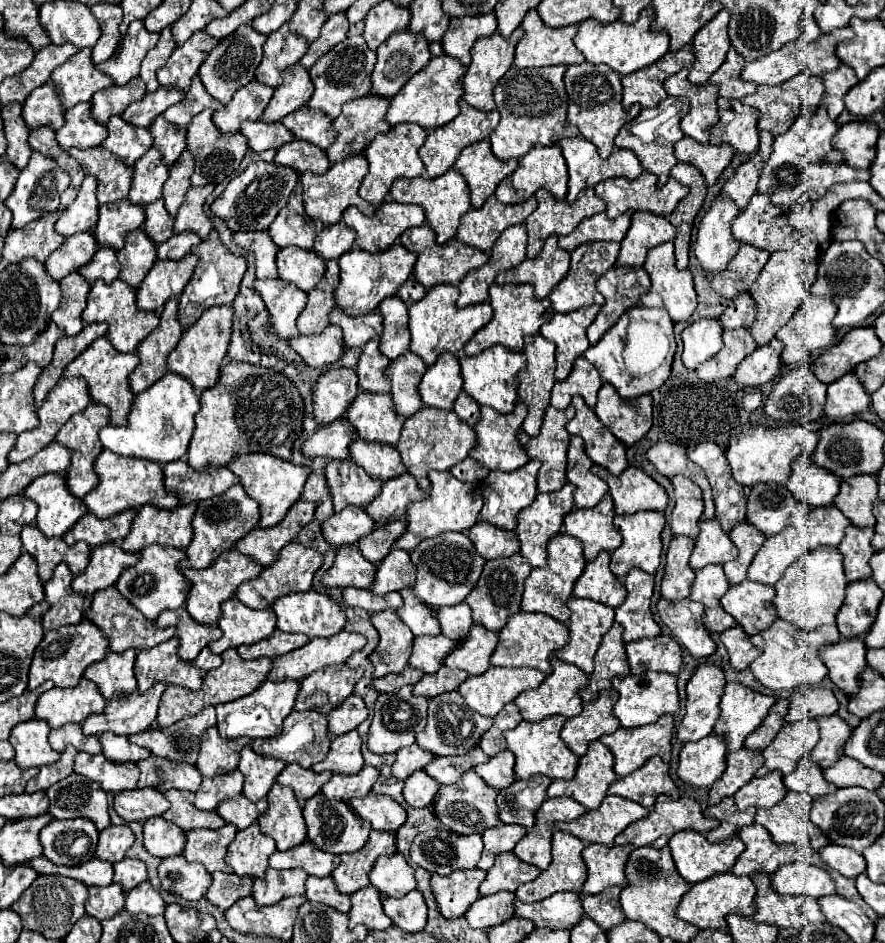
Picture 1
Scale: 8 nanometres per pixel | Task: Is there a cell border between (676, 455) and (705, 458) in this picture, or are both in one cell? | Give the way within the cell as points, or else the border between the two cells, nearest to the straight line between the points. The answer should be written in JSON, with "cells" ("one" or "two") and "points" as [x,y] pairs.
{"cells":"two","points":[[688,450],[688,458],[704,470],[706,478],[710,483],[712,498],[715,504],[715,517]]}

